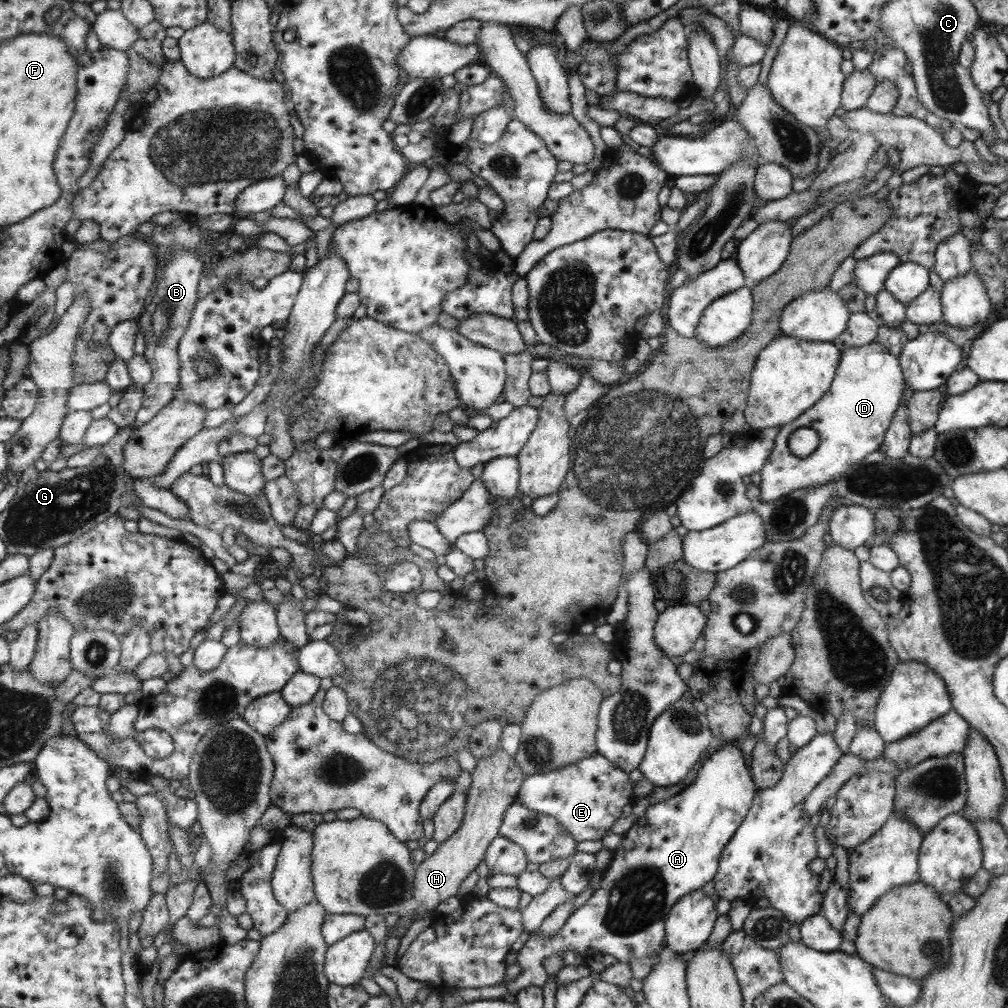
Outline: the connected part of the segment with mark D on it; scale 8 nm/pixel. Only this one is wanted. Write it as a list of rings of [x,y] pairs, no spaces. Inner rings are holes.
[[[877,340],[865,346],[845,349],[840,354],[828,392],[811,409],[784,424],[775,434],[773,448],[760,471],[757,502],[777,501],[793,490],[821,487],[844,477],[853,465],[883,444],[885,431],[903,396],[903,371],[896,355],[887,353]],[[801,427],[812,428],[819,437],[817,448],[805,458],[793,456],[787,448],[789,433]]]

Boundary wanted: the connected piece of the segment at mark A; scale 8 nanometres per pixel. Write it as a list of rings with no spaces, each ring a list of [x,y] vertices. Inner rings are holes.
[[[723,740],[718,741],[718,745],[719,748],[702,762],[693,782],[665,801],[649,805],[643,817],[636,819],[623,833],[617,848],[611,850],[608,865],[602,871],[600,887],[584,905],[576,909],[567,924],[550,937],[531,934],[525,946],[518,952],[521,972],[506,986],[509,993],[516,996],[521,990],[531,986],[545,986],[550,976],[541,961],[549,956],[562,957],[567,952],[575,952],[583,958],[589,958],[600,952],[612,956],[617,963],[628,964],[631,960],[651,955],[661,956],[667,951],[664,943],[664,922],[669,909],[681,897],[699,890],[716,876],[720,854],[748,814],[756,796],[757,788],[752,783],[751,771],[746,767],[739,749],[740,744],[735,744],[734,740]]]

